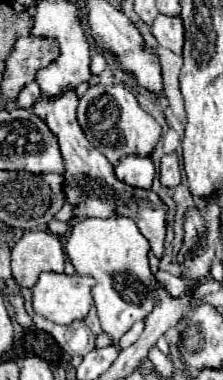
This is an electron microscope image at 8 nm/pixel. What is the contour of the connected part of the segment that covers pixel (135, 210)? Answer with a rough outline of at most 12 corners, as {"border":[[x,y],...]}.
{"border":[[77,95],[39,99],[73,217],[127,215],[165,255],[169,207],[129,187],[83,135]]}

